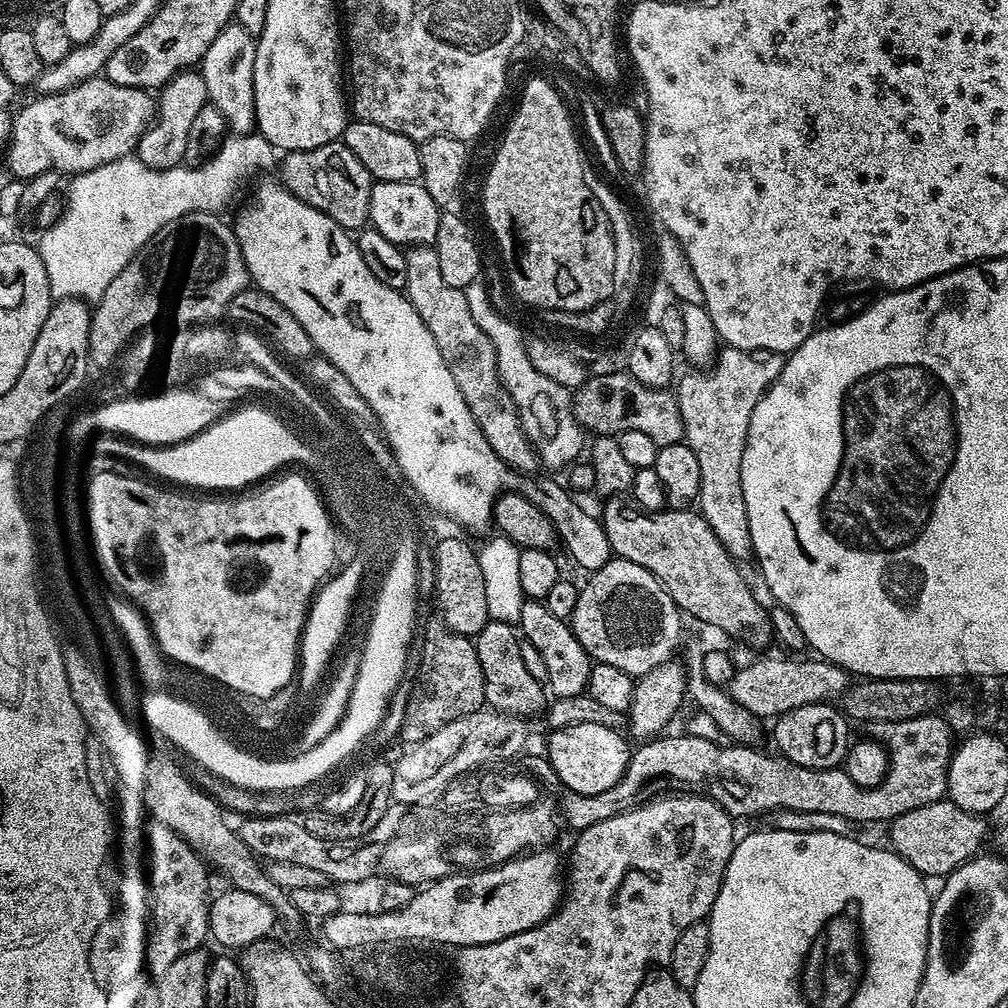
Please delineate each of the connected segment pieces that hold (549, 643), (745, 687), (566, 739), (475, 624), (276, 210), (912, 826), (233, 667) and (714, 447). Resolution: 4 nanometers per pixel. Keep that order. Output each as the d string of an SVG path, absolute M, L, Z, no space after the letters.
M525 599L518 628L523 639L532 644L534 650L542 654L542 662L546 662L547 687L551 695L556 698L585 695L594 661L582 642L578 642L578 638L572 633L571 623L550 614L545 601Z
M823 658L788 659L792 660L758 660L746 668L741 667L732 677L732 699L746 706L757 718L775 718L802 706L835 701L850 685L850 673Z
M601 724L555 729L548 740L546 759L556 771L556 780L564 783L567 791L578 794L602 794L602 790L610 790L622 778L630 755L629 741L618 733L616 728Z
M454 534L448 543L440 548L440 561L434 565L436 572L436 596L444 611L444 620L457 636L475 637L489 622L486 602L486 582L482 576L482 566L477 549L471 548L460 536Z
M273 180L257 186L252 205L234 221L234 231L255 287L282 302L282 306L302 322L313 343L324 350L323 355L328 361L354 382L369 409L373 413L376 411L375 419L384 423L383 431L390 431L395 438L401 463L405 463L414 478L427 489L423 496L441 504L443 512L450 514L453 525L460 527L461 524L472 532L484 532L493 527L497 498L505 492L520 493L547 514L557 537L580 567L589 572L601 569L614 554L603 521L578 504L561 481L523 474L498 456L490 442L486 442L470 406L466 406L466 398L462 398L462 390L458 382L454 382L454 374L442 350L438 350L434 334L430 334L426 322L422 322L407 295L386 286L386 282L373 274L372 267L360 253L359 243L348 237L351 236L349 229L319 212L314 205L299 200L291 188Z
M941 798L926 806L906 810L906 814L890 821L887 825L888 836L892 839L890 848L910 862L921 876L943 878L983 849L980 847L988 836L988 824L984 820L987 819L983 815L962 810L953 800Z
M109 474L103 477L102 487L108 491L108 512L112 516L112 532L116 532L116 544L120 544L120 552L124 552L124 564L128 564L132 580L136 580L136 588L140 591L140 596L144 596L144 604L148 604L148 608L152 608L152 616L156 616L154 628L160 628L160 640L168 644L169 650L176 652L180 660L188 660L188 664L200 664L200 668L216 672L220 680L228 680L228 684L236 684L236 688L248 688L248 692L256 692L256 688L274 690L274 668L278 664L293 665L294 654L300 651L300 636L303 634L313 597L317 589L328 580L334 568L332 532L328 532L328 520L324 520L324 512L320 512L320 504L316 504L321 495L313 481L303 480L300 476L288 476L253 496L240 496L237 500L199 500L196 497L199 495L183 496L180 492L171 492L168 488L159 488L156 484L135 480L134 476Z
M724 346L717 351L711 367L688 370L692 372L681 378L680 385L678 380L674 388L684 419L684 440L698 454L698 466L702 469L699 515L718 534L718 542L726 546L733 558L753 555L746 498L742 494L742 462L750 418L754 406L760 404L773 382L783 374L785 359L782 352L747 352Z

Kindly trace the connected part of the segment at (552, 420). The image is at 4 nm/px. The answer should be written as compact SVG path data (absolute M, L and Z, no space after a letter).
M477 282L468 287L468 301L470 302L470 314L474 314L474 318L478 322L478 326L482 326L482 330L486 330L486 336L494 342L496 350L496 357L500 366L500 380L504 388L512 395L516 402L517 408L521 413L530 415L536 419L536 424L540 427L540 432L544 435L545 444L539 445L538 456L548 468L560 468L571 465L577 459L575 457L580 451L585 451L586 440L584 444L584 436L586 437L585 429L580 427L579 421L576 420L576 409L574 407L574 396L569 389L563 388L558 382L554 382L554 378L548 378L546 374L542 374L533 366L528 357L528 345L526 343L526 336L523 336L510 321L504 316L499 316L498 313L492 309L492 304L488 301L488 292L483 288L483 283Z

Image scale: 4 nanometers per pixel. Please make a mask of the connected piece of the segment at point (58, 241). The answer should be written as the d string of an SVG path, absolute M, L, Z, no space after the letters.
M232 134L224 140L221 147L214 155L209 157L203 164L196 167L177 166L174 168L147 168L144 163L137 160L135 155L129 154L118 157L116 161L106 162L105 165L100 165L96 169L89 172L82 172L73 175L68 181L68 201L65 199L62 204L62 211L57 215L54 221L48 228L43 229L39 234L40 244L38 243L38 251L42 262L46 268L46 278L48 285L52 291L53 297L63 298L66 300L80 300L83 302L99 301L100 296L106 290L106 286L110 284L112 279L116 277L121 270L127 266L128 257L132 256L144 243L162 226L167 223L174 222L175 219L182 218L184 215L190 215L193 212L204 213L223 213L223 208L227 206L232 200L232 195L239 190L244 184L244 179L247 176L252 176L255 172L268 172L277 167L278 164L278 150L266 139L266 137L259 134Z

